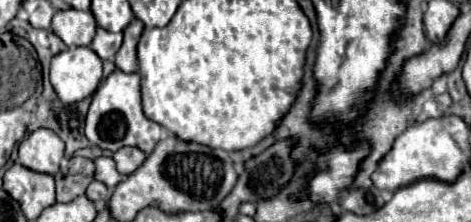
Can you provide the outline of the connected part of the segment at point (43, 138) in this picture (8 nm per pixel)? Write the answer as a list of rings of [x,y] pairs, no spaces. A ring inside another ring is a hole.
[[[39,128],[19,144],[19,162],[29,170],[55,176],[59,172],[63,150],[65,144],[53,130]]]

